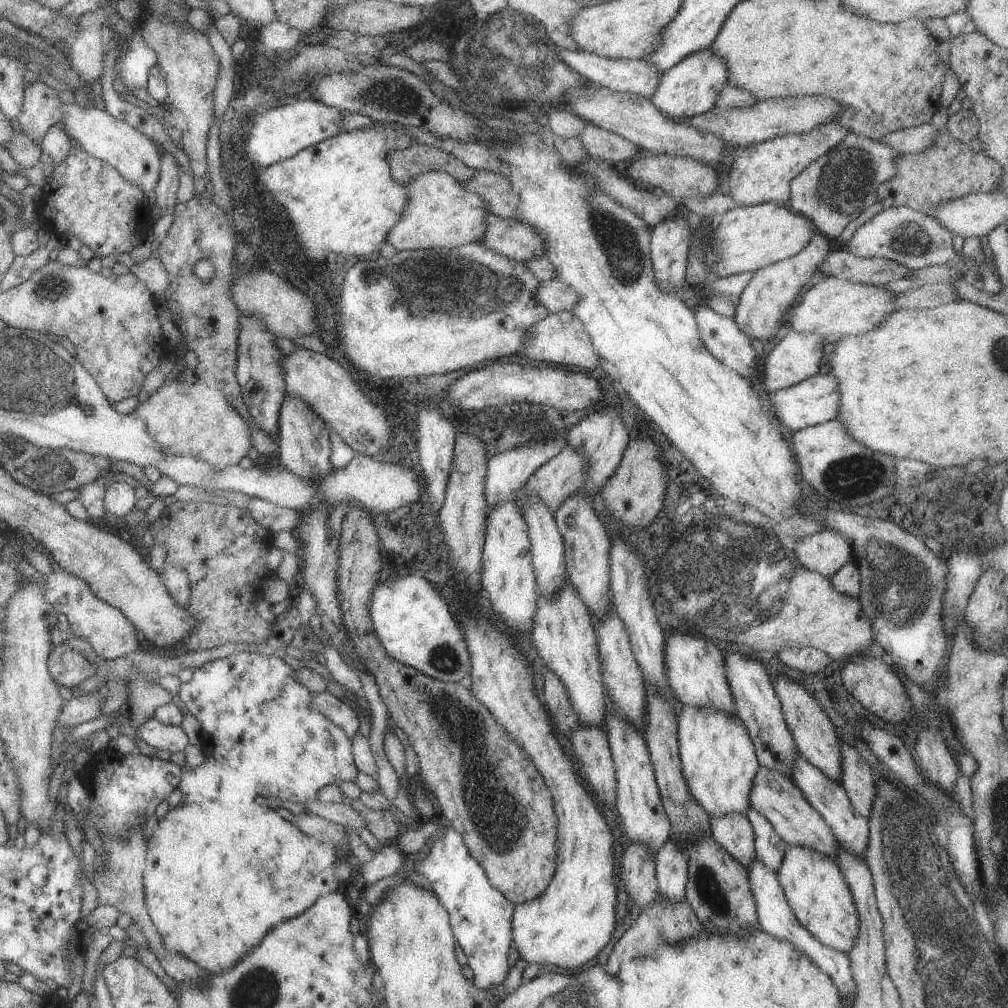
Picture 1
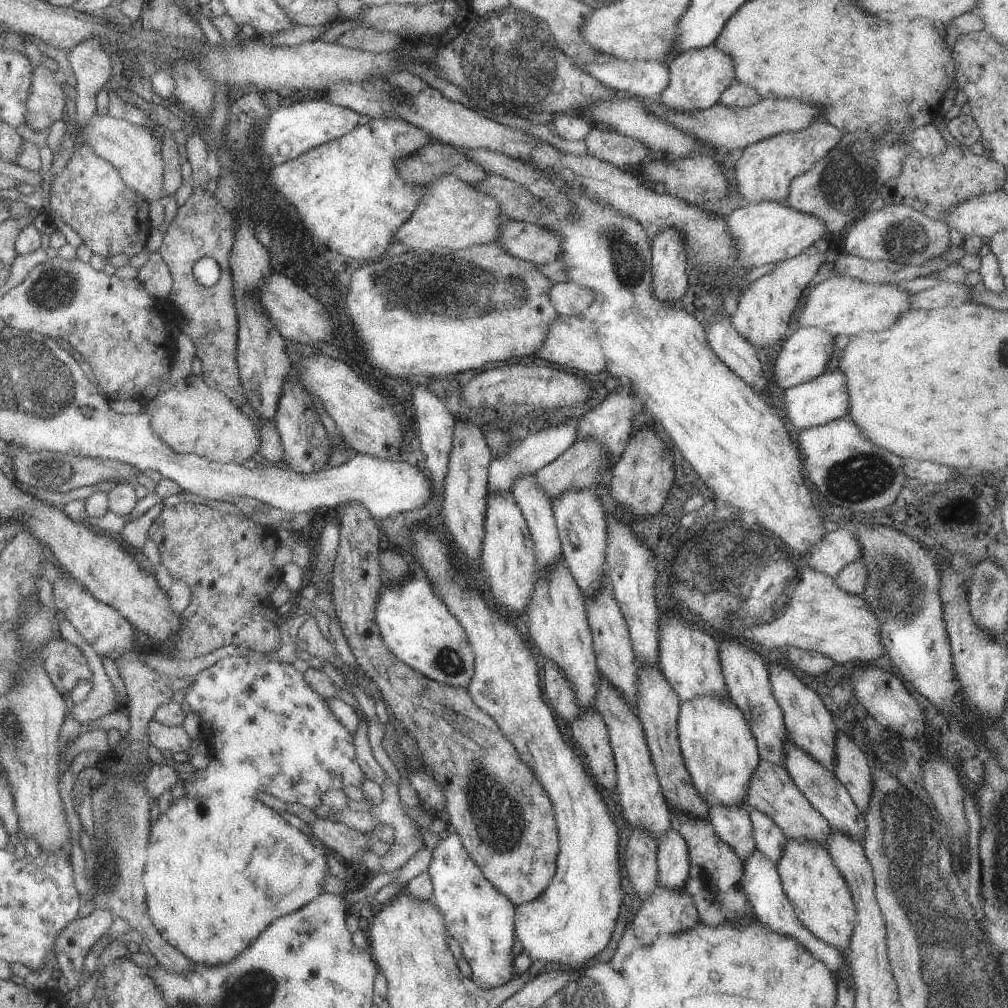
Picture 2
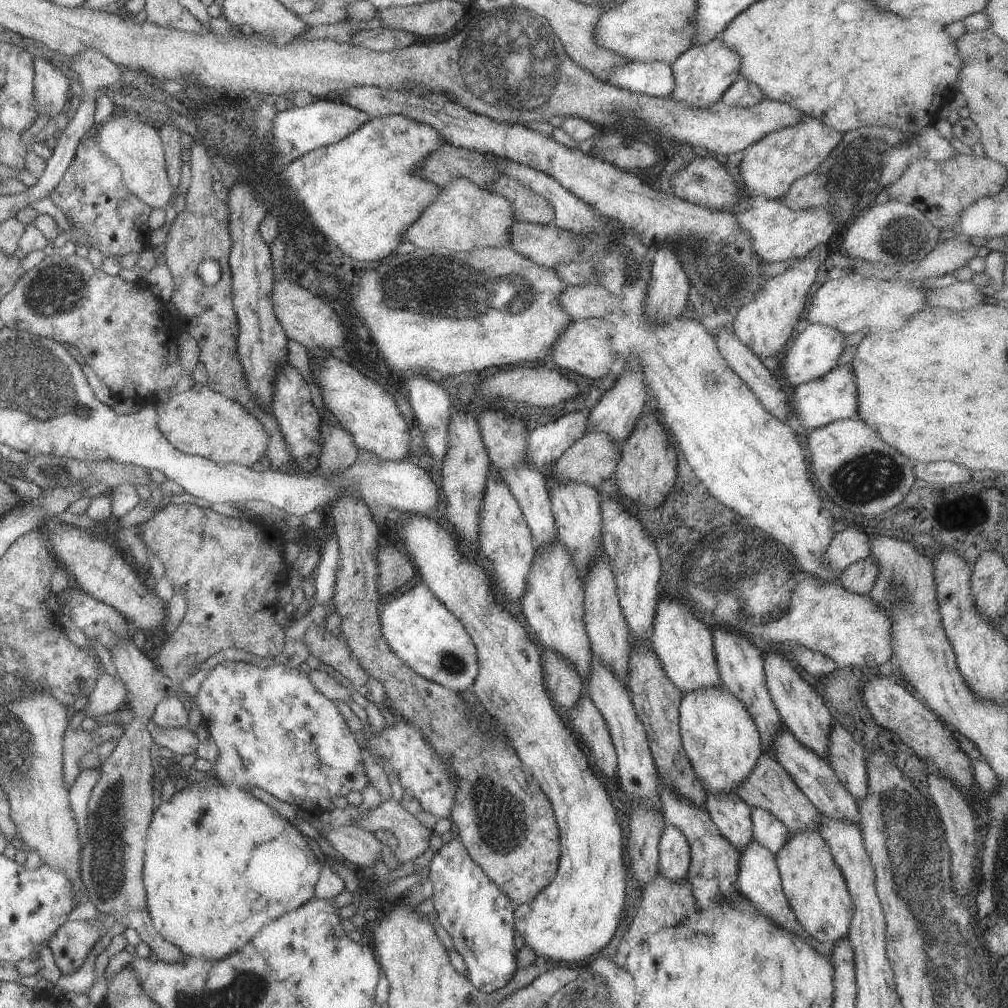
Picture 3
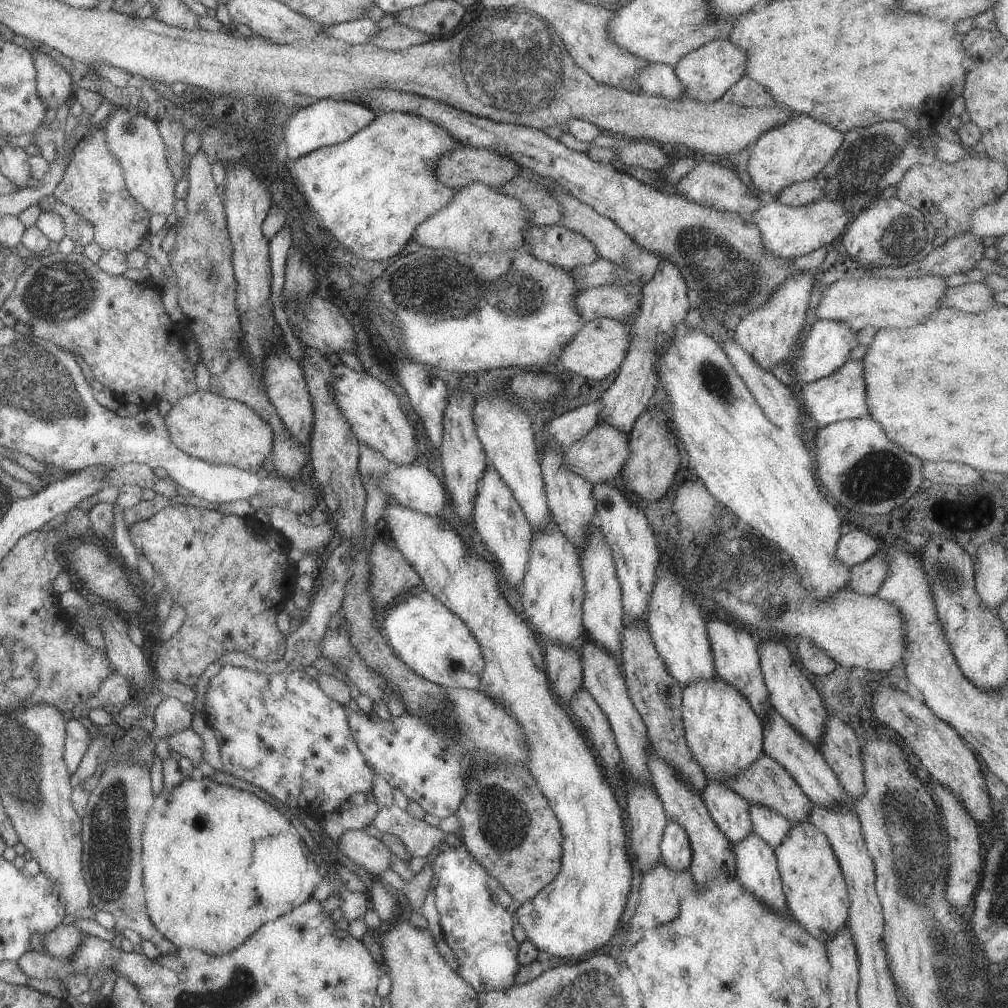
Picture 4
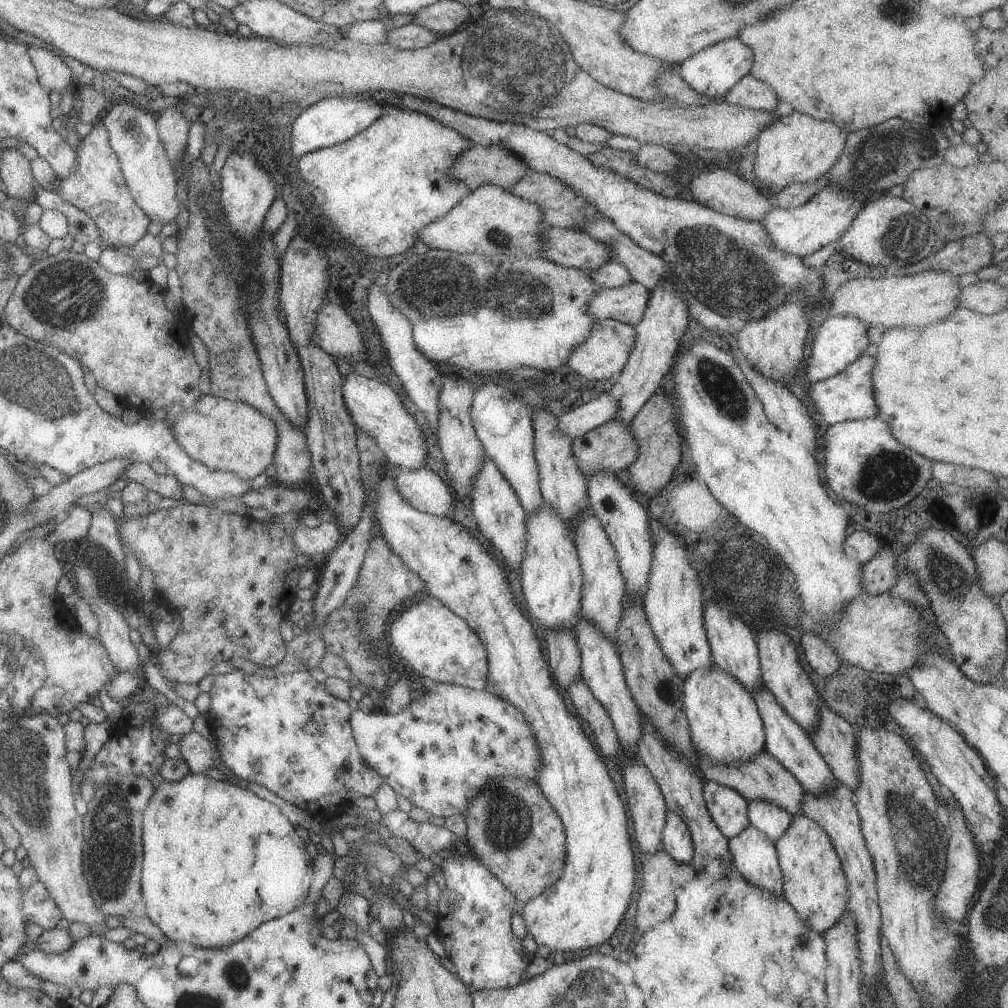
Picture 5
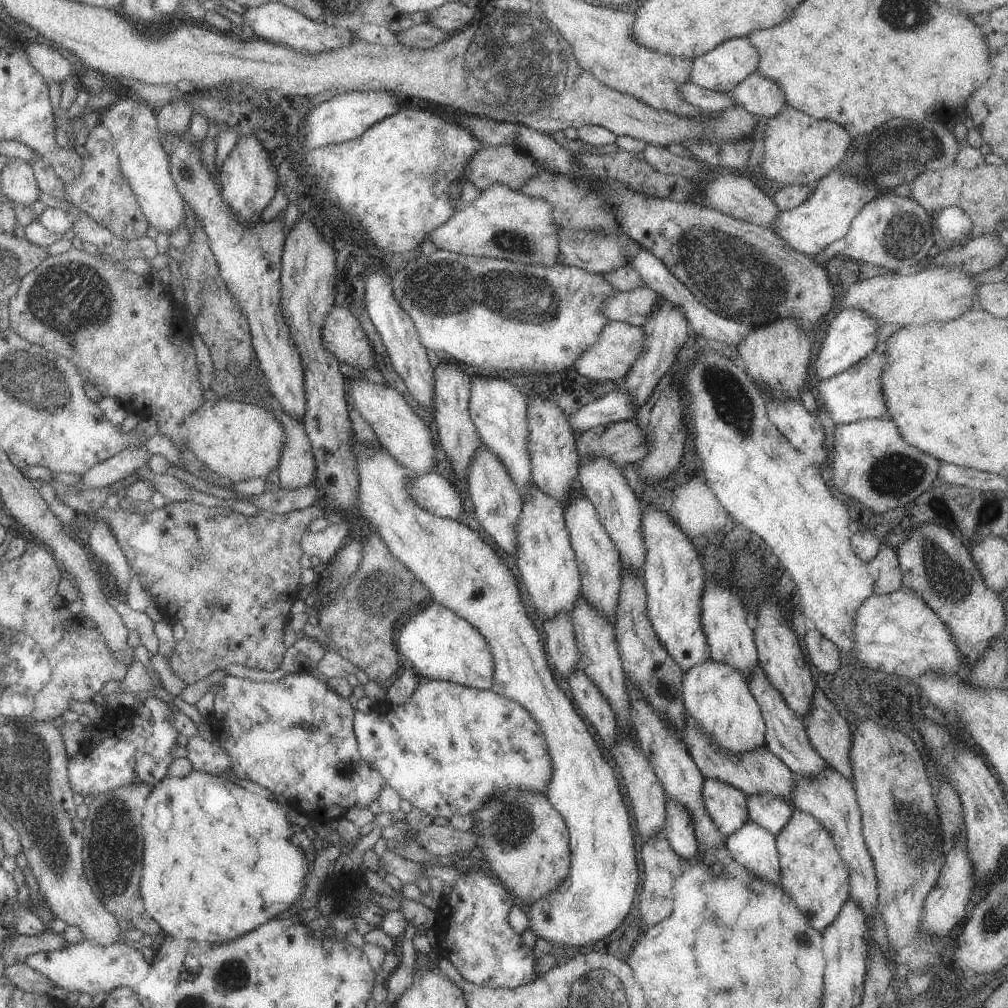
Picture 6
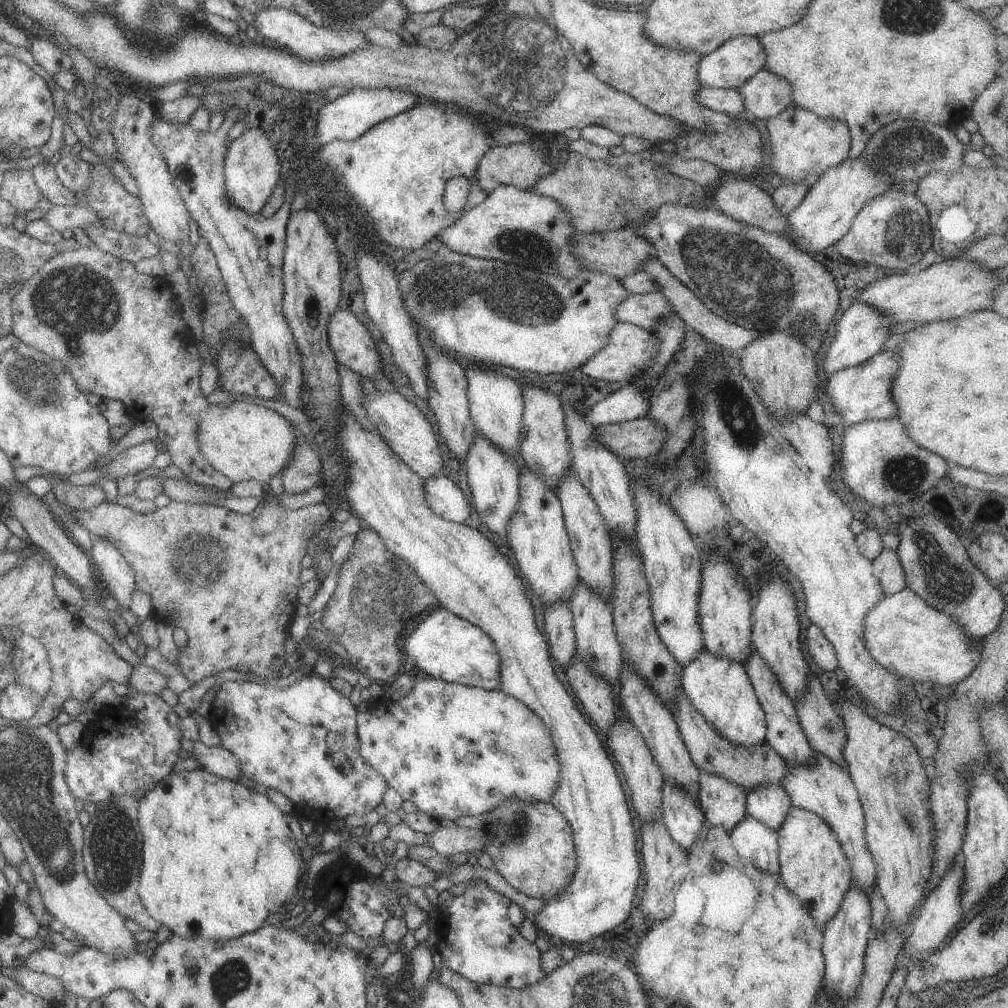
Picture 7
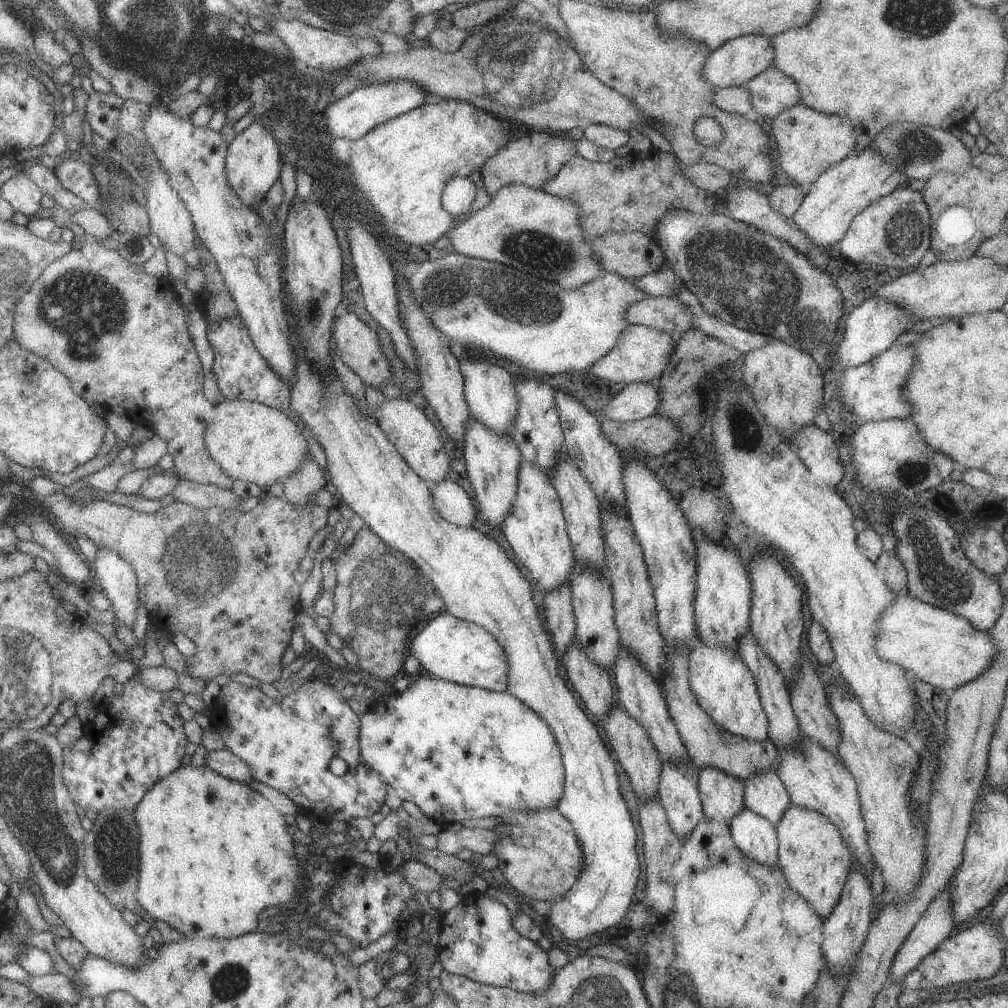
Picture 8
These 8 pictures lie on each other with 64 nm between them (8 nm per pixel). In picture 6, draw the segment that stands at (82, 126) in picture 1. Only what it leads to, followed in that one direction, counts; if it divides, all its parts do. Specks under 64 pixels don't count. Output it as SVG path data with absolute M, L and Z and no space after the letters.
M124 96L108 107L102 123L112 134L123 175L129 182L150 226L154 226L160 233L174 234L186 220L186 204L171 175L168 154L160 142L156 106L137 97L131 99Z

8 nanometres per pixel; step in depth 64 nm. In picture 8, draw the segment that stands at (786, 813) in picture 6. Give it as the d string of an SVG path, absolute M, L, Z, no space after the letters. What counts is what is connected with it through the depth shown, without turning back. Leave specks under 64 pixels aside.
M772 771L758 772L752 779L744 781L744 787L745 807L774 826L781 822L792 805L784 784Z

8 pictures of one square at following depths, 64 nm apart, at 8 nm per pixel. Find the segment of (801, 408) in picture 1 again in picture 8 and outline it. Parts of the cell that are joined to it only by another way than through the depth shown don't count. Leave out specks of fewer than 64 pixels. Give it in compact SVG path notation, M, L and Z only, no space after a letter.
M894 344L860 366L845 368L842 378L838 380L838 394L842 396L844 408L848 408L856 416L854 424L895 418L907 419L912 416L912 406L906 401L902 390L912 370L914 358L916 356L912 344Z

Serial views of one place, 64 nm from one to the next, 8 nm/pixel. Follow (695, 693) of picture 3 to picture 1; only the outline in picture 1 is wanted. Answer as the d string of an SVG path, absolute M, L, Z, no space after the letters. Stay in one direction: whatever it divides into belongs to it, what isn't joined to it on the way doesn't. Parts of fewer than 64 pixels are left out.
M685 706L677 720L679 758L683 776L695 802L712 820L723 815L744 814L751 808L750 792L760 768L755 747L736 714Z

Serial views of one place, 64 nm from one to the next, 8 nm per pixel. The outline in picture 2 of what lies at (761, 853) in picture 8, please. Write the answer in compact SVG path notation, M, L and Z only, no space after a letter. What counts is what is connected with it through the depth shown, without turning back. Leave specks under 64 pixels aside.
M757 849L744 861L745 874L743 877L743 887L746 895L750 900L756 918L766 929L772 930L774 933L792 938L798 945L801 945L809 954L812 954L816 960L822 962L826 969L836 978L843 972L845 968L845 956L833 948L831 945L821 942L815 938L803 925L798 921L794 908L790 905L787 895L784 893L776 864L768 861Z

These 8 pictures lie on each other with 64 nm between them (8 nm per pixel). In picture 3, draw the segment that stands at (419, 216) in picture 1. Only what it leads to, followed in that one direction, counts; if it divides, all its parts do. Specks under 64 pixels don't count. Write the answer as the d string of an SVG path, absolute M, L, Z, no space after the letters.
M454 178L448 186L442 187L436 200L420 214L420 218L408 226L404 232L404 242L414 244L417 249L446 247L457 253L500 248L510 245L510 228L516 222L512 202L467 178Z

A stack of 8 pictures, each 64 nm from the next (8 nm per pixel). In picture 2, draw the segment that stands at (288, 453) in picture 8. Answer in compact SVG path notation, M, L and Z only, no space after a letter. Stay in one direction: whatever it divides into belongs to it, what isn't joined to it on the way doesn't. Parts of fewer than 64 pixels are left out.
M190 374L174 388L163 387L159 394L142 408L151 419L151 430L171 450L196 454L214 463L235 463L252 459L259 452L259 433L224 393L213 390L203 378Z

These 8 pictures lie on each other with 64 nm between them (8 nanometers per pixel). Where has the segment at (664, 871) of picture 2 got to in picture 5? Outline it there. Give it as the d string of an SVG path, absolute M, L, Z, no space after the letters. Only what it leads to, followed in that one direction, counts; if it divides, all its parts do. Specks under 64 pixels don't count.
M668 810L666 814L661 846L678 864L692 864L695 850L690 830L686 822L672 810Z

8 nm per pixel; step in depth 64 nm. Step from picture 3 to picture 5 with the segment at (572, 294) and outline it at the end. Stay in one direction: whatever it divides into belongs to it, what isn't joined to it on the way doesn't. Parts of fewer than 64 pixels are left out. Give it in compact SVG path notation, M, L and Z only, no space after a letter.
M632 282L620 288L606 288L598 290L590 304L588 312L598 319L616 319L621 323L636 326L644 318L648 308L650 292L639 282Z

